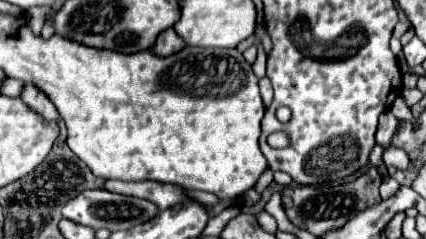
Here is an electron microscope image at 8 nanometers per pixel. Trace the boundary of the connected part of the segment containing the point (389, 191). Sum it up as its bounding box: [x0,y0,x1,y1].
[380,178,400,200]

